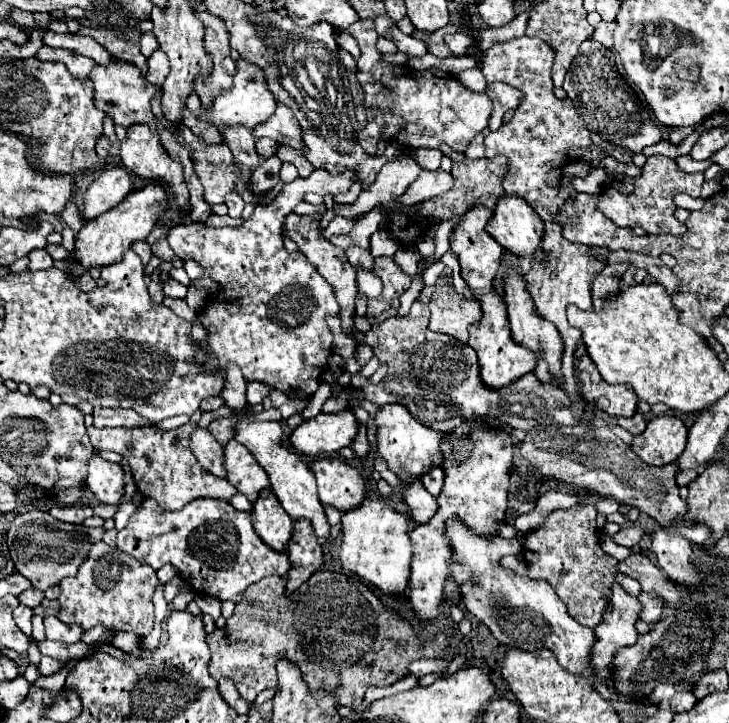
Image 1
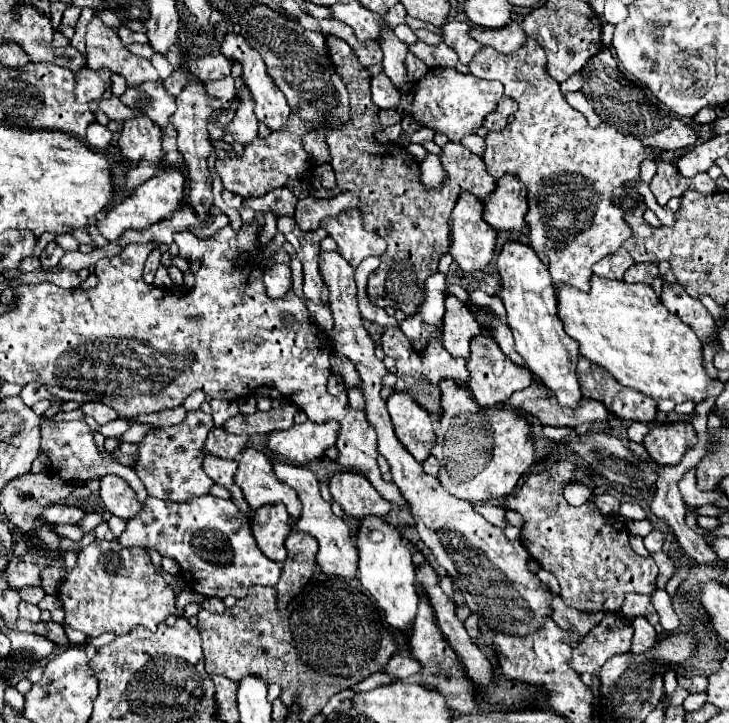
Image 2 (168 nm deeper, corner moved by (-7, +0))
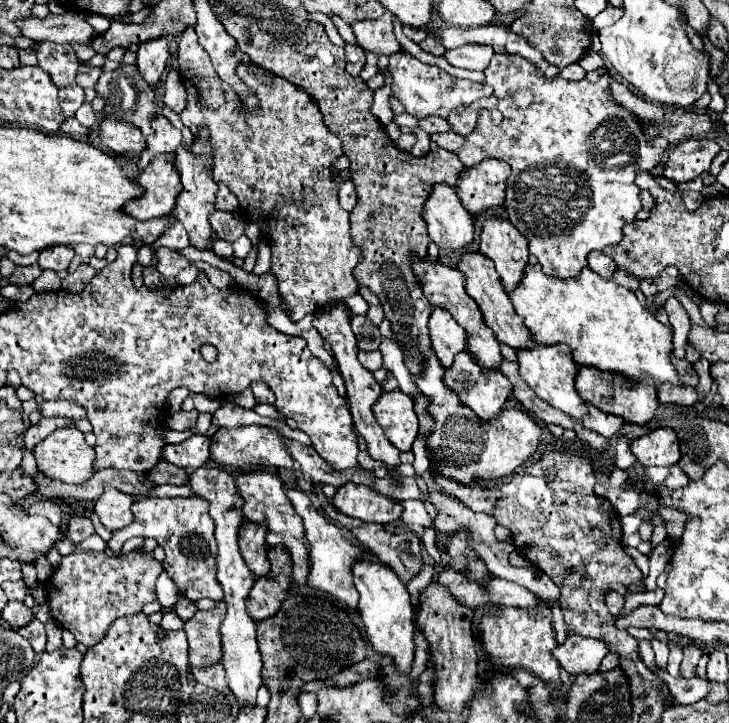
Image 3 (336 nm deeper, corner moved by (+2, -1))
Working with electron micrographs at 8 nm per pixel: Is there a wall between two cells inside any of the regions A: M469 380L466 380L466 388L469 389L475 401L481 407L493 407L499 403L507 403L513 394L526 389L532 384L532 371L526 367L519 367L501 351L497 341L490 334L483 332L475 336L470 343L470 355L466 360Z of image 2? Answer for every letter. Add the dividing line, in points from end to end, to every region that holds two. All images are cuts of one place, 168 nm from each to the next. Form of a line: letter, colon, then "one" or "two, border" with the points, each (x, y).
A: one

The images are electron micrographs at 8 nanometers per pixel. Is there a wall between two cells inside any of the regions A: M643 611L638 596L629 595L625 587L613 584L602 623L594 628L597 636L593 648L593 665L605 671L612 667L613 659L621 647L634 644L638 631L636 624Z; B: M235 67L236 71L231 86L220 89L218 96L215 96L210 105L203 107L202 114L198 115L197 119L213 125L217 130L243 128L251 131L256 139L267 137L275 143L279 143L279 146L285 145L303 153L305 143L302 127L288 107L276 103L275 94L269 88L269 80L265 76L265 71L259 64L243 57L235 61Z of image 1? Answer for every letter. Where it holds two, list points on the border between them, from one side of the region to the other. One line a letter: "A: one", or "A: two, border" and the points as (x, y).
A: one
B: two, border (277, 104), (273, 113), (252, 131)

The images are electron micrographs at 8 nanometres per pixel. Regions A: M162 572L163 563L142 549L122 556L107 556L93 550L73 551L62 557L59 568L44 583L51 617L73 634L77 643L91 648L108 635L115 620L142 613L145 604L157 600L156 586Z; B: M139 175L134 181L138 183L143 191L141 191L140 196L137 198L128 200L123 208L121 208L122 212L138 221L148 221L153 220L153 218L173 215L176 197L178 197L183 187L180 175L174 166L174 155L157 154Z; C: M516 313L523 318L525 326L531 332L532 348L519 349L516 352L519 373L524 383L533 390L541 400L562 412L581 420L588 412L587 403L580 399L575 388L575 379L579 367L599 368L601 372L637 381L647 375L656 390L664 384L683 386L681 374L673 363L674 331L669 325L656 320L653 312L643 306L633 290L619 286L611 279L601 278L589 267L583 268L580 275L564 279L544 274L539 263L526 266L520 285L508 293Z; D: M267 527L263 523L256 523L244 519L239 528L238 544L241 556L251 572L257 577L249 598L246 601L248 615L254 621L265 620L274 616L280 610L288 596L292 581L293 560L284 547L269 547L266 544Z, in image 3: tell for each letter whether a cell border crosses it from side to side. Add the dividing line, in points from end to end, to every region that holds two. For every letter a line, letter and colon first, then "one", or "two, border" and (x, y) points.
A: one
B: one
C: two, border (533, 341), (547, 344), (564, 343), (570, 349), (571, 358), (579, 366)
D: two, border (269, 547), (267, 549), (269, 570), (257, 577)

